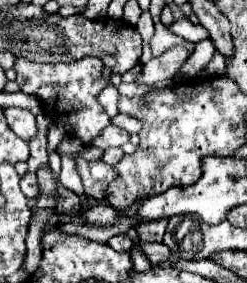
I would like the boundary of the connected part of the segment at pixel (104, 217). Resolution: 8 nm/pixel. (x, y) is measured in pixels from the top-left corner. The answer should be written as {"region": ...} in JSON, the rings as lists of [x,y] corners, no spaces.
{"region":[[[97,205],[97,207],[93,207],[85,213],[85,223],[89,223],[89,225],[95,225],[95,223],[107,225],[107,223],[113,223],[119,213],[121,211],[113,209],[111,205]]]}

